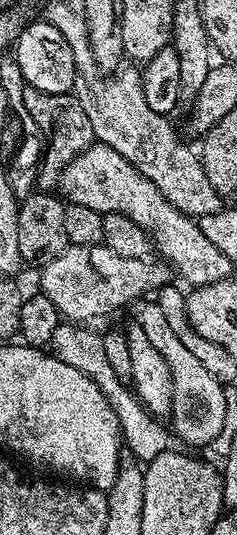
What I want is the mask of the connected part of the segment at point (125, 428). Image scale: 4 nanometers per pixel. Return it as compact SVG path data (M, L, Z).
M60 322L57 330L53 330L49 352L61 362L87 375L100 388L101 394L108 400L117 416L122 443L136 461L145 462L152 455L172 451L175 446L174 435L166 425L161 426L162 423L140 404L138 397L124 380L117 378L117 373L114 372L113 366L109 366L109 358L105 355L102 335L91 328L94 327L84 326L79 322Z

